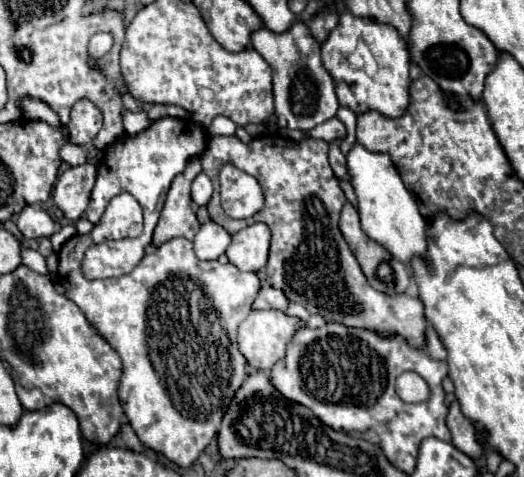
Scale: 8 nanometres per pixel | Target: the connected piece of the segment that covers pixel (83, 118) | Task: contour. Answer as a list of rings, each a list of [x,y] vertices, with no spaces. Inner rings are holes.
[[[81,99],[71,111],[69,141],[85,145],[97,135],[99,129],[101,129],[101,111],[97,111],[97,107],[91,105],[89,101]]]

